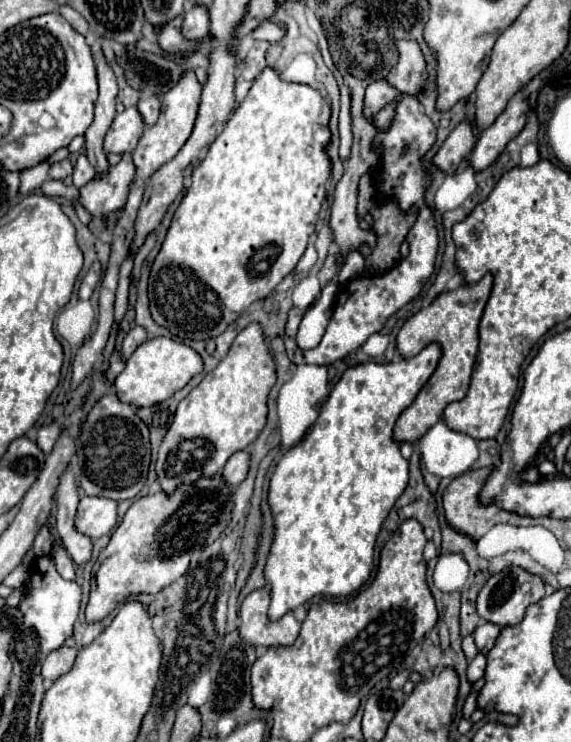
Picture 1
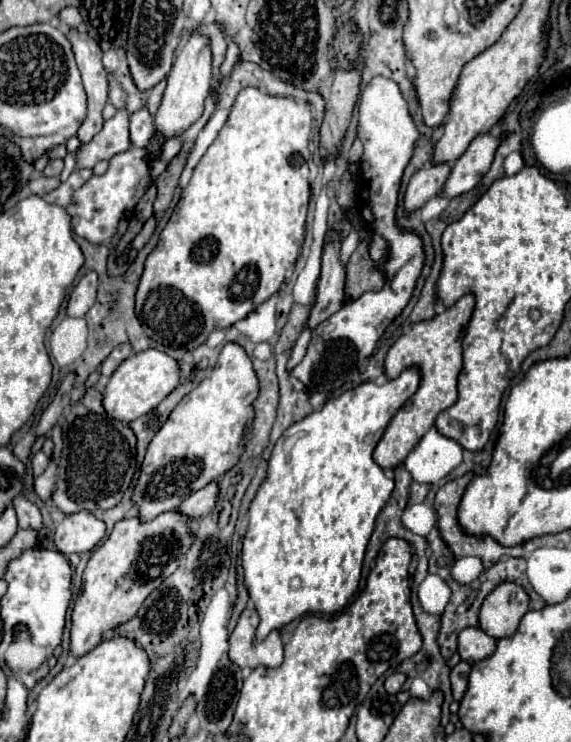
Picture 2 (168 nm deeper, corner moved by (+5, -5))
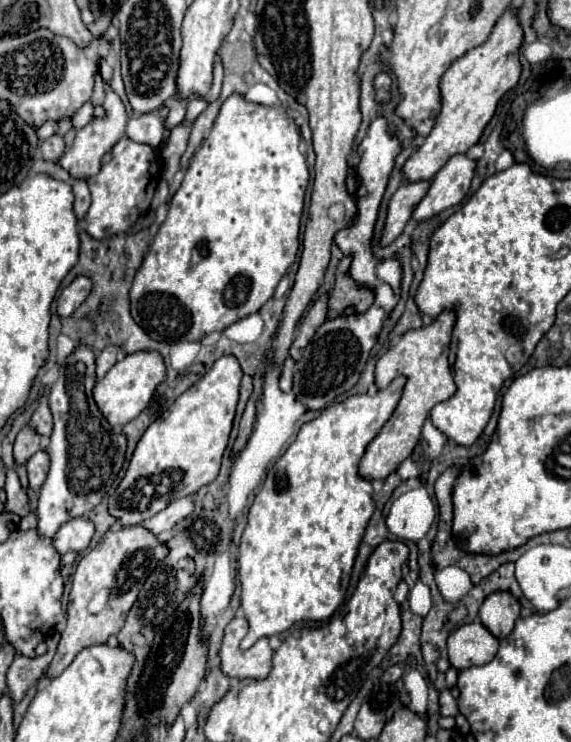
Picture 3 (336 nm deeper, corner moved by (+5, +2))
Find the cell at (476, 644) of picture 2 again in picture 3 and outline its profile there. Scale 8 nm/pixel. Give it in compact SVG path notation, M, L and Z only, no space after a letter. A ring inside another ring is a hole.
M478 621L458 627L448 637L448 661L456 671L490 663L496 651L498 639Z

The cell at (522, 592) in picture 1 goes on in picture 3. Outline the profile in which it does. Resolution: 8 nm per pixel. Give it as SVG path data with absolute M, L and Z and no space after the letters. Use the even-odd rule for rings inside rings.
M496 591L488 595L480 607L480 621L496 639L510 635L518 615L520 603L508 591Z

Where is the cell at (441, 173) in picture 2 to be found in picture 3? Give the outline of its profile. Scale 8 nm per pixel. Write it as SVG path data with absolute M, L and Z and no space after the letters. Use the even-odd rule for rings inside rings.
M420 181L420 183L402 183L398 187L398 191L392 195L388 203L388 215L384 223L384 233L380 237L380 247L390 245L402 233L412 211L420 203L420 199L426 195L428 185L430 185L428 181Z

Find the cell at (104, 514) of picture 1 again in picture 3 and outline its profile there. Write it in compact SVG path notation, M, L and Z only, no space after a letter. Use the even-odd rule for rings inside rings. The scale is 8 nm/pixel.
M74 519L58 529L58 533L52 539L52 545L60 555L68 551L82 553L88 547L92 535L94 535L94 525L90 521Z

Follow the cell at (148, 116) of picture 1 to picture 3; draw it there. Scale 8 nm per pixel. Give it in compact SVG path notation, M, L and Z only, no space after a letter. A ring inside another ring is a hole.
M146 113L146 115L134 115L128 125L126 125L126 135L132 141L146 143L150 147L158 147L164 135L164 125L158 119L156 113Z

